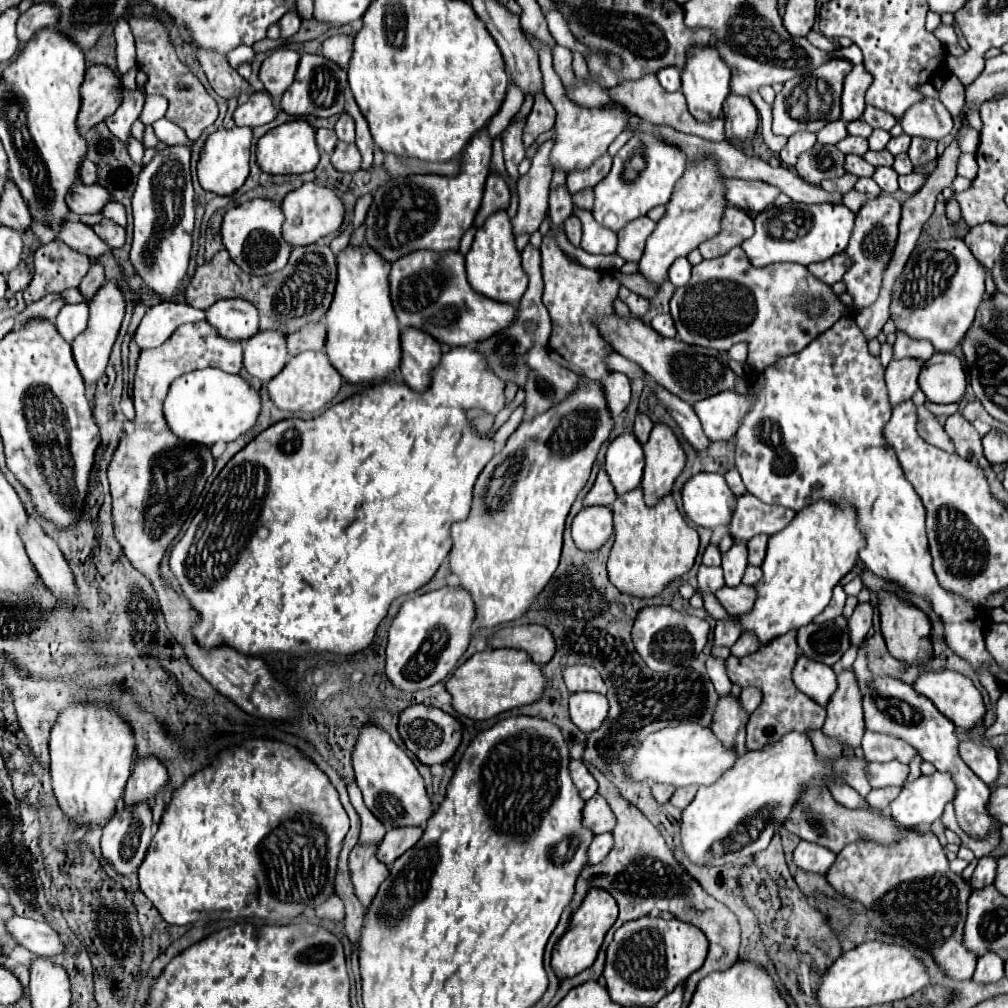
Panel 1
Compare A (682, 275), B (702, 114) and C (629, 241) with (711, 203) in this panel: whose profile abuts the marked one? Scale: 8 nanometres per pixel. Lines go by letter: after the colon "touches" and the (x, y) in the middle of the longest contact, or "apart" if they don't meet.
A: touches (672, 264)
B: apart
C: touches (645, 243)

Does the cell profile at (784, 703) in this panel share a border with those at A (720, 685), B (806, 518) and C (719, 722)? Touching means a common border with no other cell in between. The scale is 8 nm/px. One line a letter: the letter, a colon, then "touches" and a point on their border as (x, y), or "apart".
A: touches (727, 673)
B: touches (778, 636)
C: touches (746, 733)

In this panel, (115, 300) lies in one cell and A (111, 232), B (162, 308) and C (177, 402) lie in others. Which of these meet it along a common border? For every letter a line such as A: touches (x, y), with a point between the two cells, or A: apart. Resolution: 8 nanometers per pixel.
A: apart
B: apart
C: apart

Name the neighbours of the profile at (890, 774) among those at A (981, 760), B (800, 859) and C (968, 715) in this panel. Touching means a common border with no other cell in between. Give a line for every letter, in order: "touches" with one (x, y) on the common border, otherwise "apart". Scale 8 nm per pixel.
A: apart
B: apart
C: apart

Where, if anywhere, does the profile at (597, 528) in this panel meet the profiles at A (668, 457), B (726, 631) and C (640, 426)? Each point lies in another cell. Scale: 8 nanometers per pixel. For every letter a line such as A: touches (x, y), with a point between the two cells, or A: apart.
A: apart
B: apart
C: apart

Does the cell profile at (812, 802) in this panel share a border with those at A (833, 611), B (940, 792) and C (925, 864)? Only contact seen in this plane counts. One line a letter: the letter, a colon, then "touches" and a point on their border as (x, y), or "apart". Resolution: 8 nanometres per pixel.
A: apart
B: touches (894, 821)
C: touches (871, 838)

